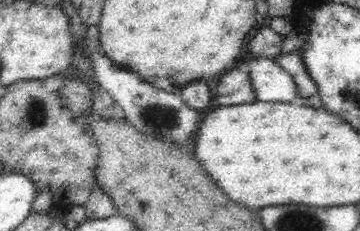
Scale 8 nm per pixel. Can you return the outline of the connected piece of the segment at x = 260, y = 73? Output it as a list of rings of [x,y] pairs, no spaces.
[[[248,54],[242,61],[248,63],[256,100],[267,103],[298,102],[297,85],[293,77],[276,60]]]

